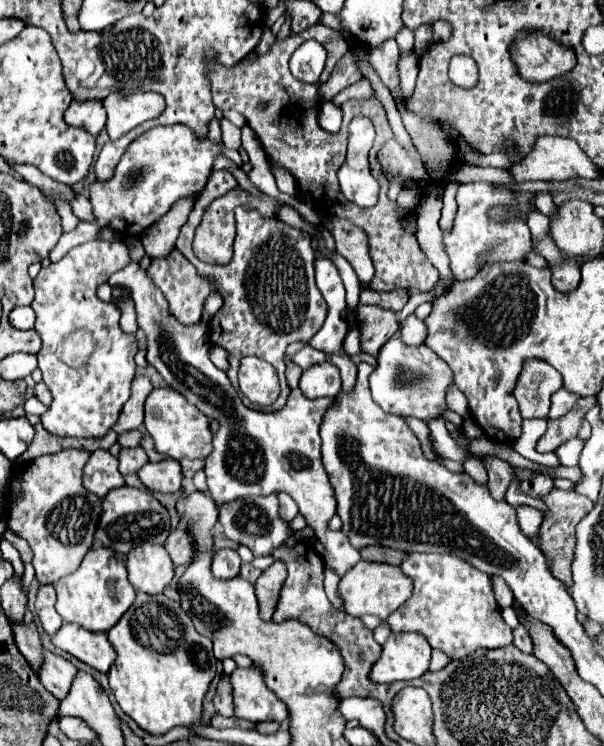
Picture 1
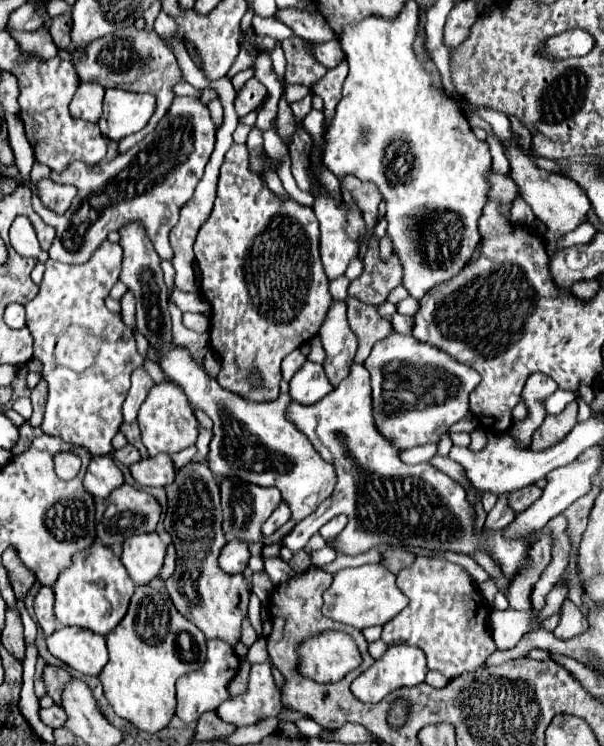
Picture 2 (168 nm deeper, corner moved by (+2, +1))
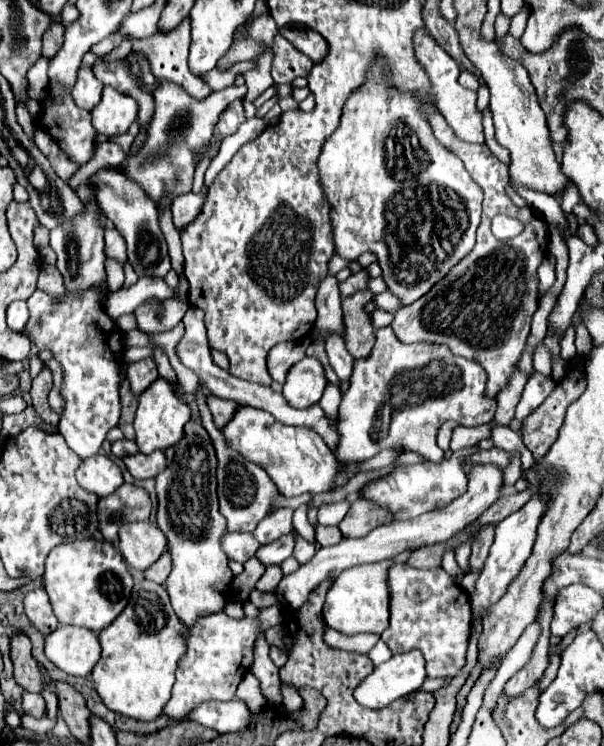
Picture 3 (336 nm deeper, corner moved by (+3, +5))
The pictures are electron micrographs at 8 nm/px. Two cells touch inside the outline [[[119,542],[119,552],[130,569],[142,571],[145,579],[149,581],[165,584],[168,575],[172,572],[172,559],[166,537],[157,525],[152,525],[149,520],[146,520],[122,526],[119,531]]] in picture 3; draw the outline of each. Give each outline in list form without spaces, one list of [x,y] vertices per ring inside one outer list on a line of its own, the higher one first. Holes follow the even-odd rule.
[[[149,520],[129,523],[119,531],[119,552],[129,568],[149,570],[168,549],[164,533]]]
[[[164,550],[161,558],[154,563],[153,567],[149,567],[149,570],[143,571],[145,579],[149,581],[155,581],[158,584],[165,584],[165,581],[172,572],[172,559],[169,550]]]

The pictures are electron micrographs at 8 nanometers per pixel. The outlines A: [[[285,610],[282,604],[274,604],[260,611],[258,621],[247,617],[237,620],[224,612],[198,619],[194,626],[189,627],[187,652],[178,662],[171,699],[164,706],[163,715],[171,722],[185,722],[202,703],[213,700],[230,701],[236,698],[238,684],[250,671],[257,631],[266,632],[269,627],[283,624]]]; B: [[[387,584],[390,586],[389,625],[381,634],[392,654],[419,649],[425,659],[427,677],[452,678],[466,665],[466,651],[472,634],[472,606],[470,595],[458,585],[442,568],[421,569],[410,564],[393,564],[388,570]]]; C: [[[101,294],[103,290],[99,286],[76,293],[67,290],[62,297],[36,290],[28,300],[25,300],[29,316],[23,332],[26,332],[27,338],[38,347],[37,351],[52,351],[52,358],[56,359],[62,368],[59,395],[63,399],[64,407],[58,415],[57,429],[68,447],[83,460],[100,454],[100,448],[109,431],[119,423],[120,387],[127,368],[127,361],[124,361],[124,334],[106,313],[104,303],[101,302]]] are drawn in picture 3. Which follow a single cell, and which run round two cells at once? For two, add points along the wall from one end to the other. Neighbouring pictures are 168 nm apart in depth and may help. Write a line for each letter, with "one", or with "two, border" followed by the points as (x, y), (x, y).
A: one
B: one
C: one

